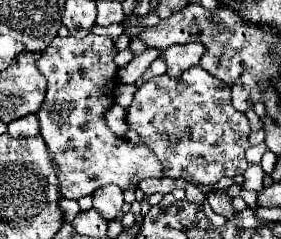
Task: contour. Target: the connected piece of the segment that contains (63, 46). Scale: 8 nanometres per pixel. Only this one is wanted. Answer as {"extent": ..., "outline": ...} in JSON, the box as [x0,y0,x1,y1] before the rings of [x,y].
{"extent":[37,33,161,199],"outline":[[[87,33],[83,39],[77,39],[73,35],[67,37],[55,37],[49,47],[41,53],[37,59],[37,69],[47,79],[47,93],[45,101],[37,113],[39,125],[41,125],[41,137],[45,139],[45,145],[51,155],[51,163],[57,169],[59,189],[61,195],[67,199],[79,199],[83,195],[91,195],[95,189],[105,185],[119,185],[121,189],[127,189],[131,181],[141,181],[149,177],[161,179],[161,161],[157,161],[157,155],[145,145],[133,145],[109,131],[105,125],[105,113],[113,105],[113,93],[117,87],[117,65],[115,65],[115,49],[113,39]]]}

